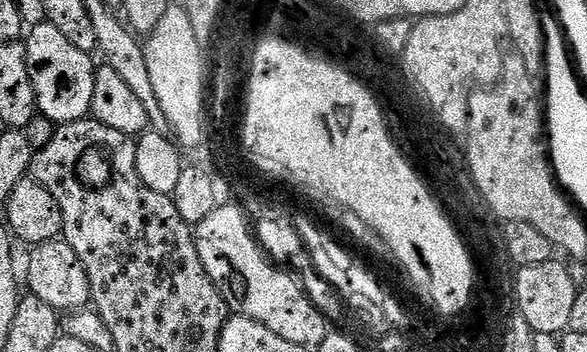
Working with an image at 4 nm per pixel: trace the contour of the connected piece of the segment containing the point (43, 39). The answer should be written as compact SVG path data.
M37 21L25 48L27 50L28 69L31 84L34 86L36 99L41 104L56 106L89 105L94 94L94 78L96 77L96 62L91 56L64 32L57 21Z

